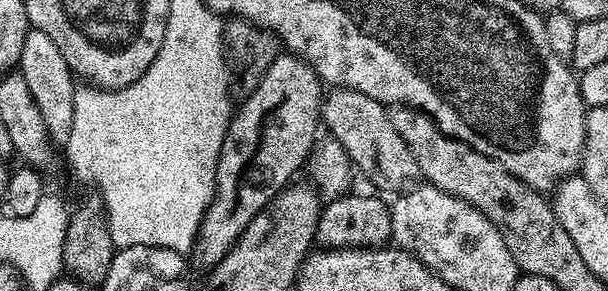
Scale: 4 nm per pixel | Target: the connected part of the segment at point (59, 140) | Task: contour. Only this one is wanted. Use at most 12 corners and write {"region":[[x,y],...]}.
{"region":[[26,28],[19,71],[54,146],[71,139],[75,91],[67,59]]}

